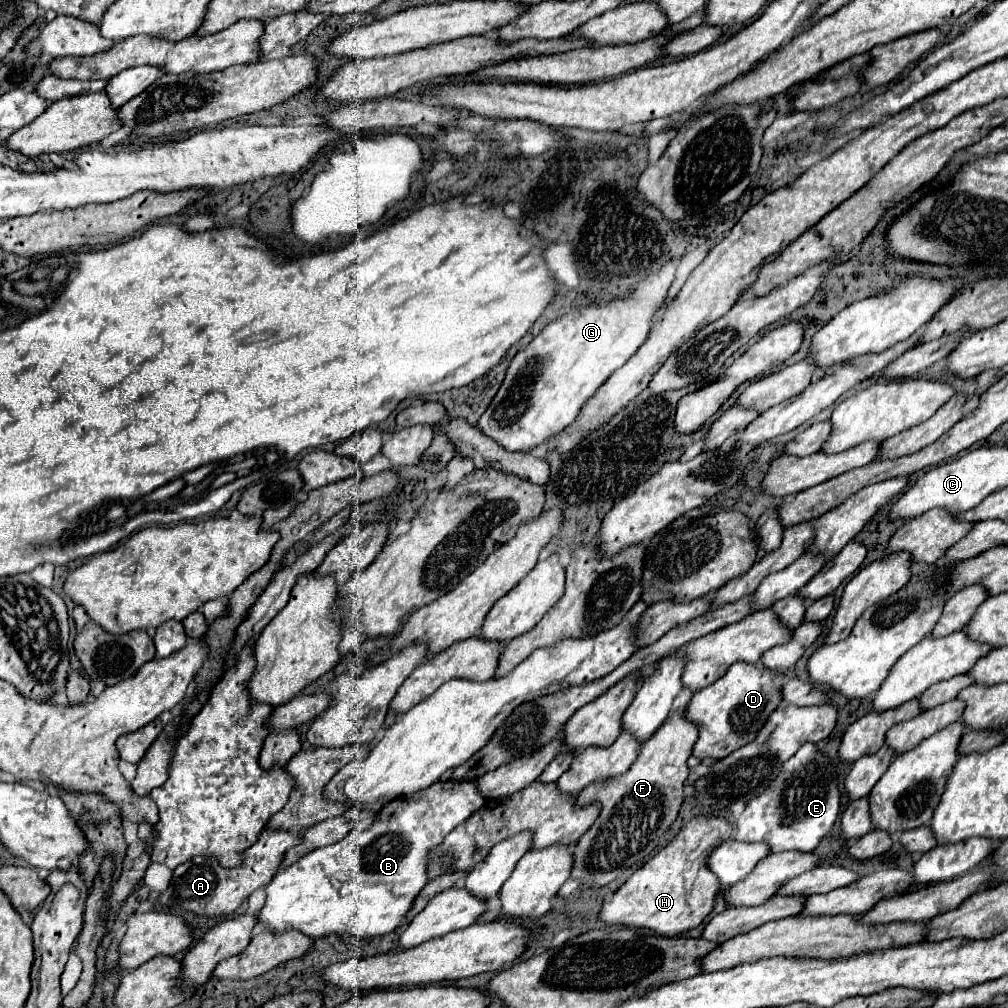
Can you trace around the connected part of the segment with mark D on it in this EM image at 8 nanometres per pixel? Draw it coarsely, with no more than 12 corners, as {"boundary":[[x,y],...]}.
{"boundary":[[737,662],[695,692],[693,756],[751,742],[781,702],[777,676]]}

